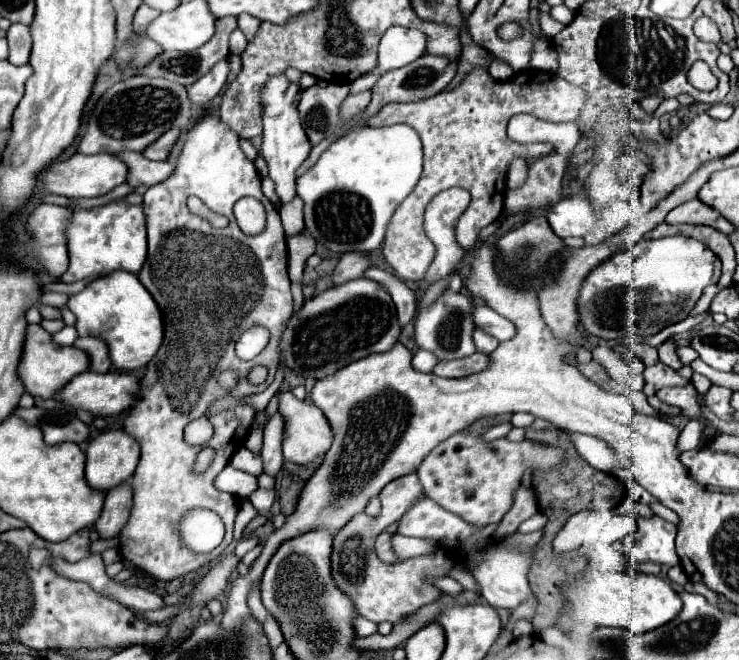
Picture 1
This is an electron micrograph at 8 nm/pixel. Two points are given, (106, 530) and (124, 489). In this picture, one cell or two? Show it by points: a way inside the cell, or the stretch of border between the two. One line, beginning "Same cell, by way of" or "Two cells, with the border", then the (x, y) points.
Same cell, by way of (109, 527)

